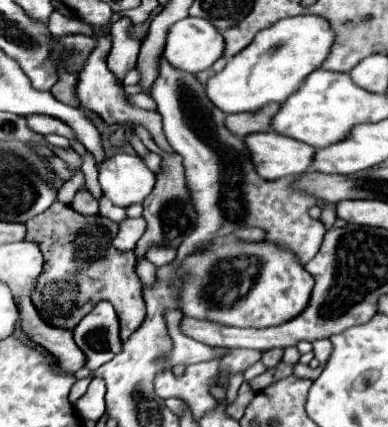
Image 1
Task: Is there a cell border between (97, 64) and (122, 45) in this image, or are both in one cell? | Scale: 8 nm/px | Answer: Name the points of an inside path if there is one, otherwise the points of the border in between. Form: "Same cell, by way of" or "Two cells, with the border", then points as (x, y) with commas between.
Two cells, with the border (108, 35), (112, 41), (112, 46), (107, 58), (107, 64), (108, 67), (115, 73), (115, 76), (120, 81), (122, 81)

